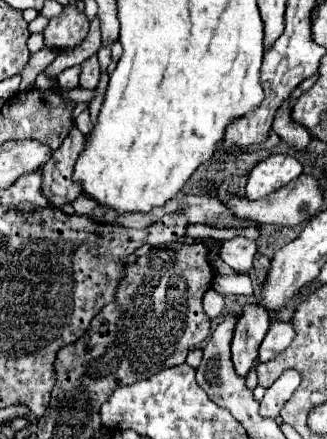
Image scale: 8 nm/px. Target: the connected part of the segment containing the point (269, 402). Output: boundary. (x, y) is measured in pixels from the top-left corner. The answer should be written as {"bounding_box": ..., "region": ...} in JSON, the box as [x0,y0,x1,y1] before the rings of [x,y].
{"bounding_box":[260,368,292,418],"region":[[[292,368],[284,370],[282,376],[270,388],[266,388],[266,394],[260,402],[262,414],[276,418],[290,396],[292,396]]]}

